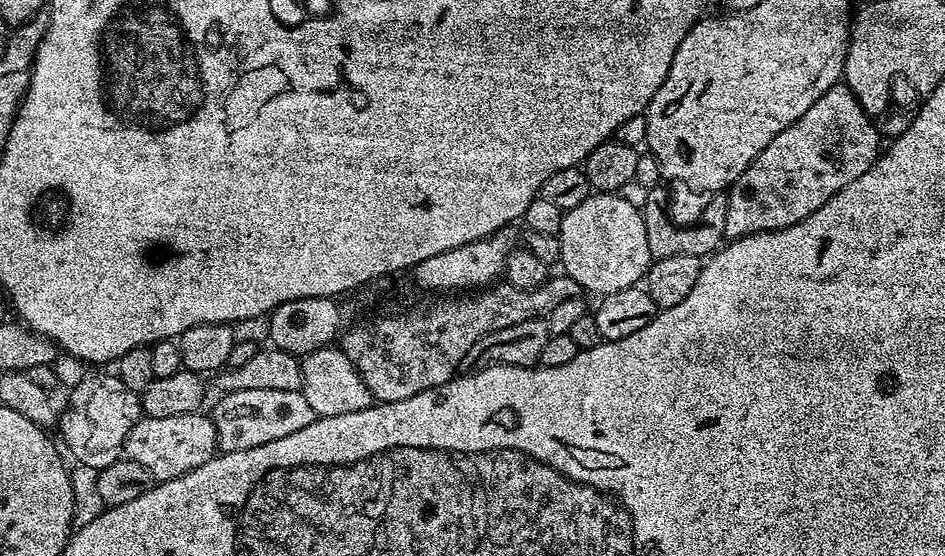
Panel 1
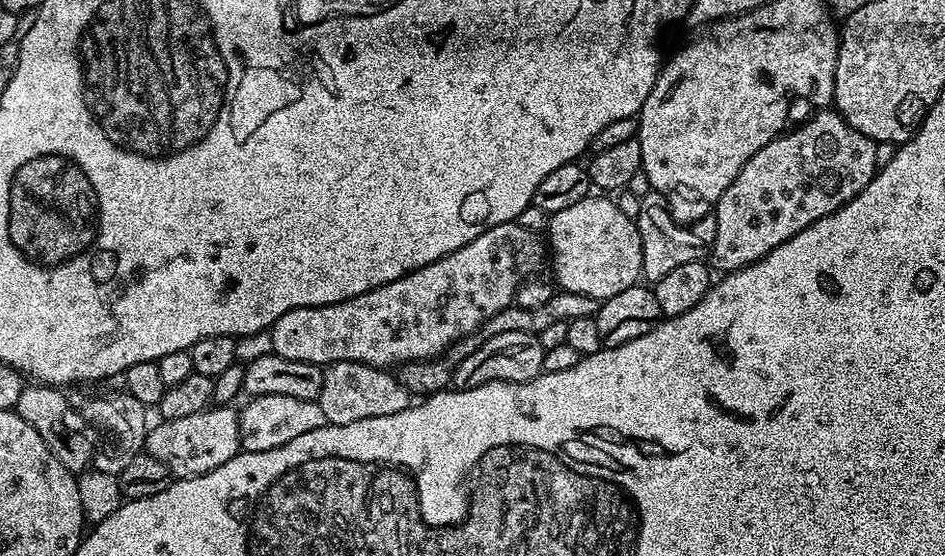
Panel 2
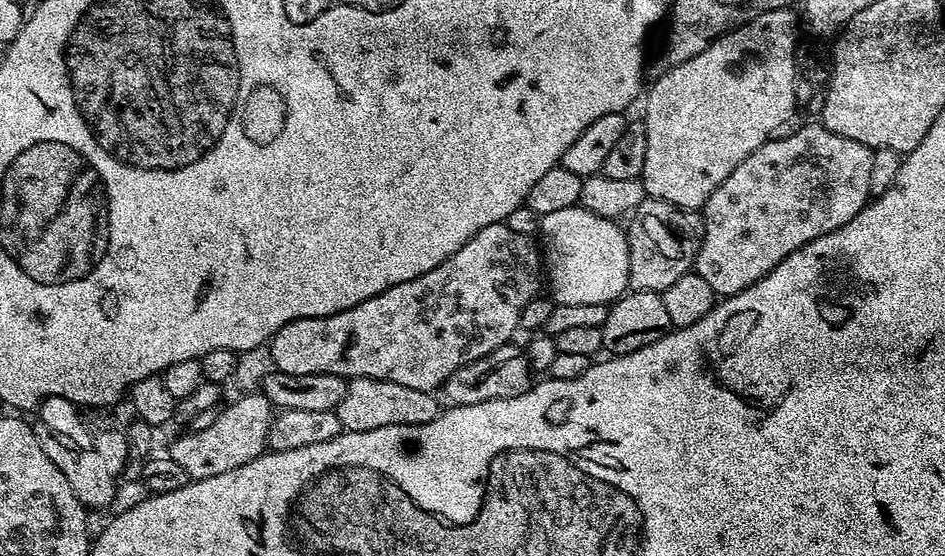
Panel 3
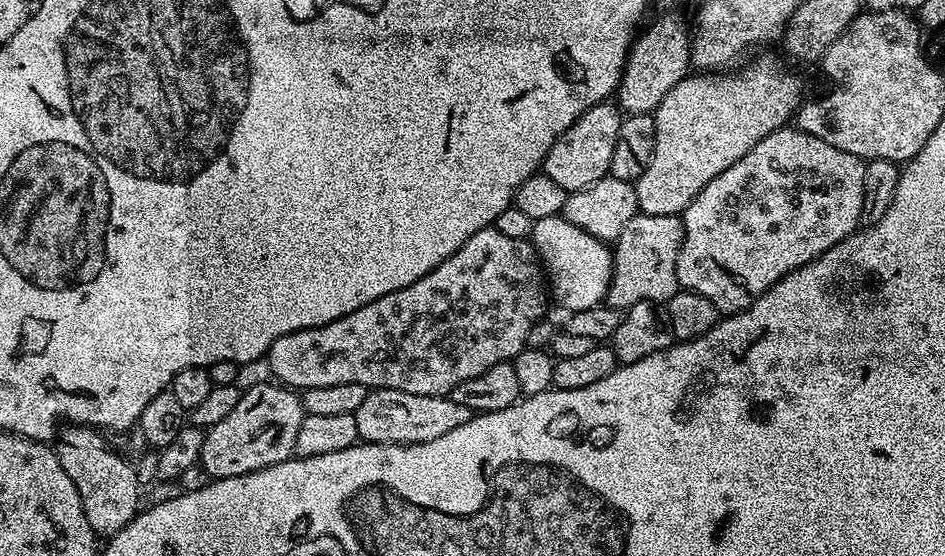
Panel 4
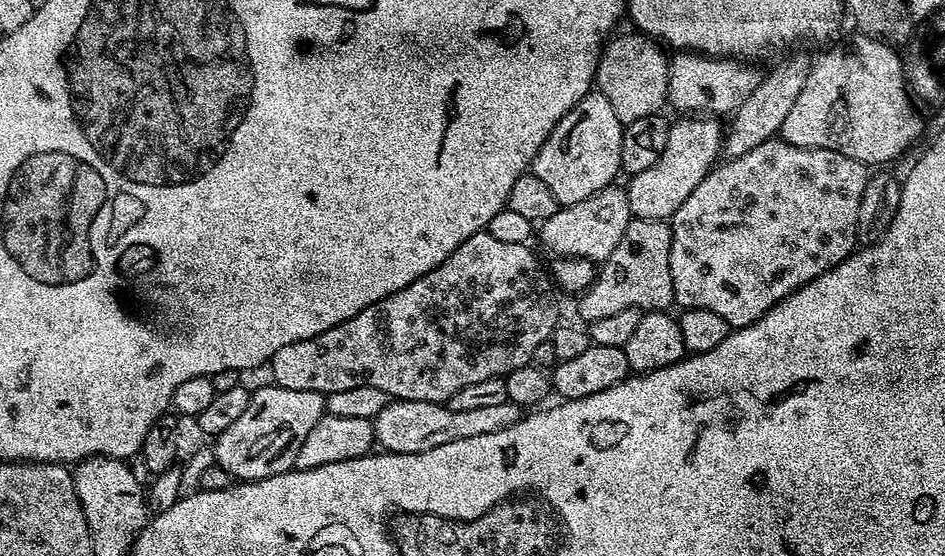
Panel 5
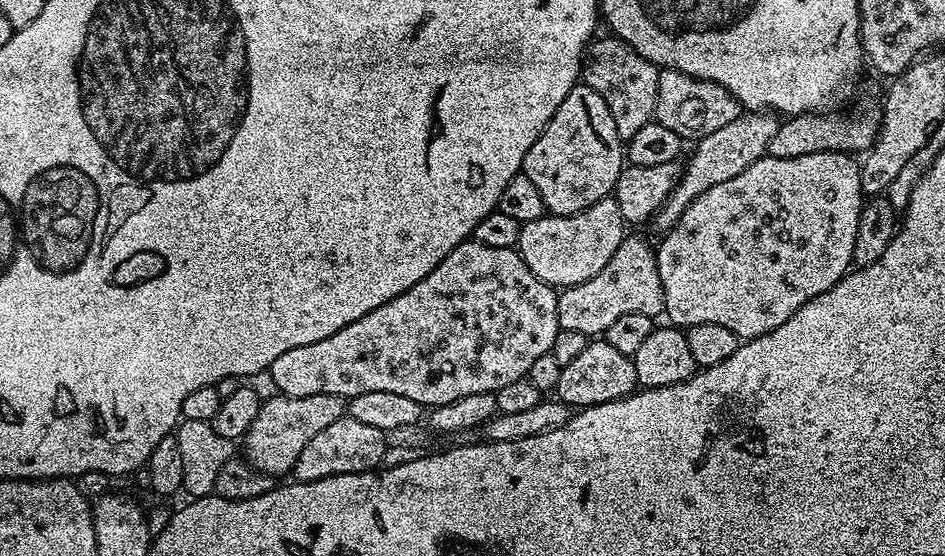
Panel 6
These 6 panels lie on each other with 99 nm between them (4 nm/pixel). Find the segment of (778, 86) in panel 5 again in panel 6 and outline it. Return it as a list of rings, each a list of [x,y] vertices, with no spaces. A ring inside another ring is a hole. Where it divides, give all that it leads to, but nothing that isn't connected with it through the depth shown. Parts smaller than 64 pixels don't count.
[[[748,110],[734,118],[734,122],[714,130],[714,134],[706,134],[706,138],[695,141],[693,148],[696,149],[693,150],[688,165],[683,165],[680,181],[674,186],[664,205],[656,211],[654,220],[655,224],[657,223],[657,233],[663,234],[671,230],[686,210],[686,206],[694,198],[698,198],[698,194],[710,190],[710,186],[719,186],[729,178],[735,178],[737,174],[742,174],[742,170],[746,170],[746,166],[761,160],[767,153],[770,138],[774,138],[780,126],[781,121],[771,111]]]

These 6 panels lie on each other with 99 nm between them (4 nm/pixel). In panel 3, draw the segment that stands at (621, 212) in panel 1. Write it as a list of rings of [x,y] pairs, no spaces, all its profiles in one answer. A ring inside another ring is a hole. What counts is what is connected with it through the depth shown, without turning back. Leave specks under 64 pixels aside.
[[[579,206],[540,217],[538,236],[546,265],[546,288],[556,304],[611,306],[629,291],[630,246],[627,231],[618,225],[616,220]]]

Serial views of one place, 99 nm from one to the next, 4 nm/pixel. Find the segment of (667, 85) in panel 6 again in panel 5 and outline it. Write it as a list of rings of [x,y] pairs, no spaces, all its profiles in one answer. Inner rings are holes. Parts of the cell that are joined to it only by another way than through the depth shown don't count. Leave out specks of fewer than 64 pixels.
[[[677,51],[668,61],[668,104],[676,107],[680,114],[703,114],[708,118],[724,118],[738,110],[746,98],[758,86],[761,73],[751,68],[751,63],[736,58],[704,56],[699,52]]]

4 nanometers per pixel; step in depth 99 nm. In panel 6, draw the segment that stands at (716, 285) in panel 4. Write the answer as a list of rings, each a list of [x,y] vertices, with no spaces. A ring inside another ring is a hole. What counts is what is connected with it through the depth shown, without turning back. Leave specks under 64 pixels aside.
[[[819,152],[818,154],[802,154],[798,158],[774,158],[765,155],[758,162],[746,166],[742,174],[735,178],[729,178],[719,186],[710,186],[698,198],[694,198],[686,210],[678,218],[676,225],[666,233],[663,233],[661,244],[656,248],[656,261],[658,262],[658,278],[662,278],[662,290],[664,291],[663,315],[668,316],[667,323],[681,330],[687,330],[698,326],[702,322],[714,322],[714,326],[726,326],[741,341],[747,342],[782,326],[792,315],[812,298],[818,298],[818,294],[826,294],[843,278],[847,276],[853,267],[852,255],[854,254],[854,242],[858,233],[858,220],[860,211],[863,210],[866,197],[862,190],[862,178],[860,166],[855,155],[846,152]]]

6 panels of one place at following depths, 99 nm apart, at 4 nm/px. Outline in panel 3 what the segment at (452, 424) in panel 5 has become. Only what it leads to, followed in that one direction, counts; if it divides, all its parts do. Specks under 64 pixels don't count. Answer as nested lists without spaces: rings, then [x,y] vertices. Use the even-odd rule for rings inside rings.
[[[351,378],[348,380],[346,398],[338,402],[336,413],[341,429],[345,432],[378,430],[378,426],[414,426],[430,422],[442,411],[439,399],[430,392],[414,390],[411,386],[398,386],[378,378]]]

